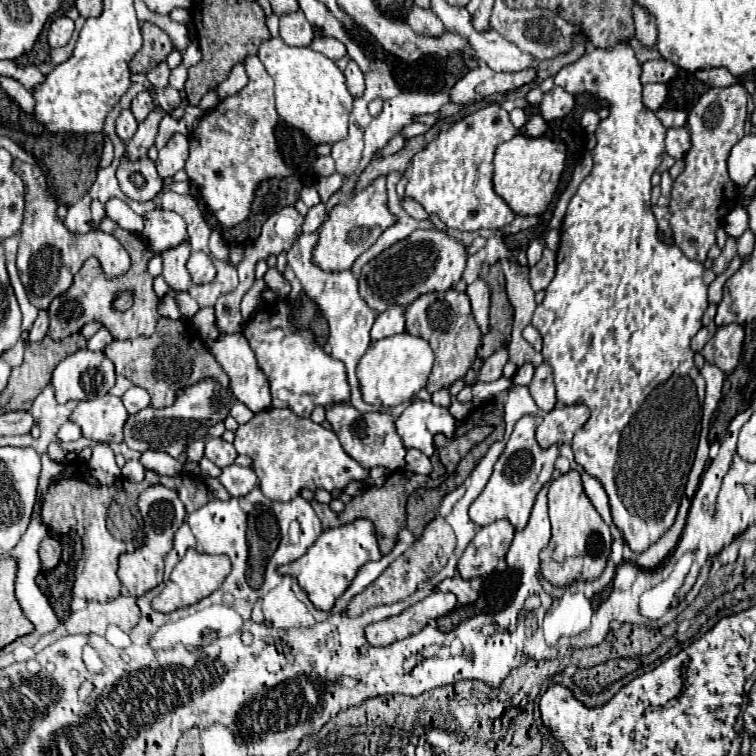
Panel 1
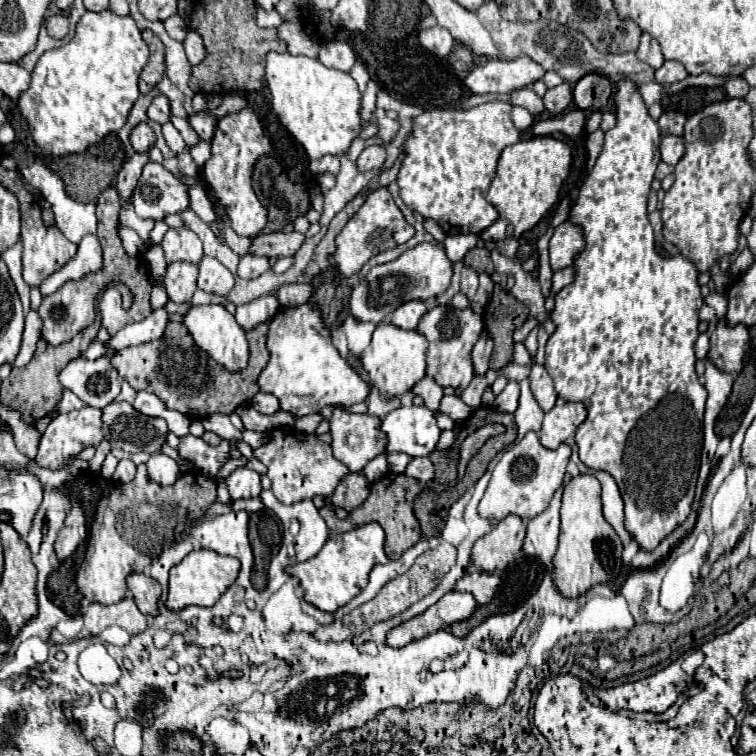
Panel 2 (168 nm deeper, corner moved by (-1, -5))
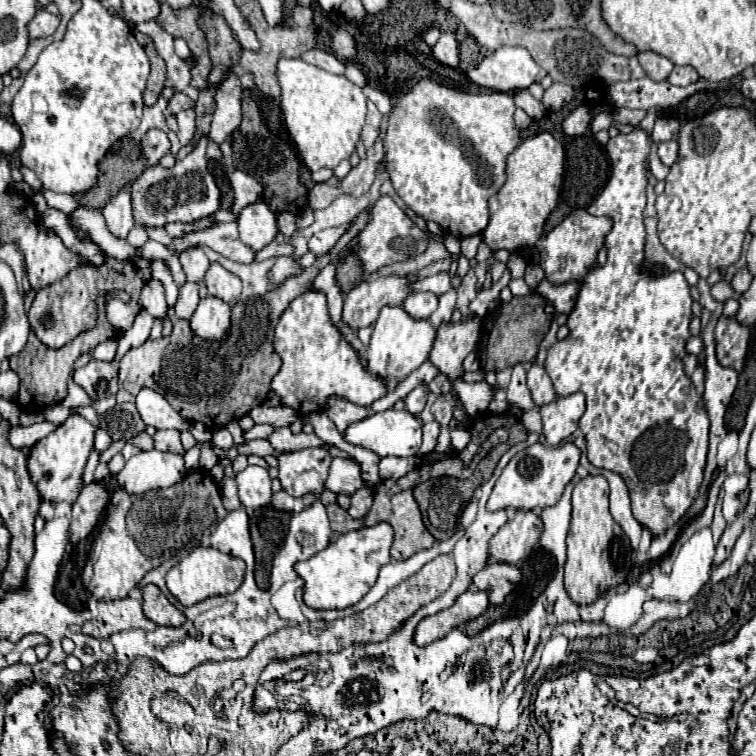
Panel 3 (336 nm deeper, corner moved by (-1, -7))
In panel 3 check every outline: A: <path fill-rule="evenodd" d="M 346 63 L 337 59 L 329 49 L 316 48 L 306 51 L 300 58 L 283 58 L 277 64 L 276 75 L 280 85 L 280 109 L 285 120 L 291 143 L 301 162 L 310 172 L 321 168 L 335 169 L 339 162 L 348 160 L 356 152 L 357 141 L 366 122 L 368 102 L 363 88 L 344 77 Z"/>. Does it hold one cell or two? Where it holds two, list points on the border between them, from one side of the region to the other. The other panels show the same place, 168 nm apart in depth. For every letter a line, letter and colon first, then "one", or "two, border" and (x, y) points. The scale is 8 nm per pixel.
A: two, border (299, 58), (315, 64), (328, 72), (343, 76)

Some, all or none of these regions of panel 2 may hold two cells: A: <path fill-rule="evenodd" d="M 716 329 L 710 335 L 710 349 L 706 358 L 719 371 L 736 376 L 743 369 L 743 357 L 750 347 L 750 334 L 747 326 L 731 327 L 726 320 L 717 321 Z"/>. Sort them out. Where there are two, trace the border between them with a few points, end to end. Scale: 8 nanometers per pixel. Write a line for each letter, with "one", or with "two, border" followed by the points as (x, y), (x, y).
A: one

